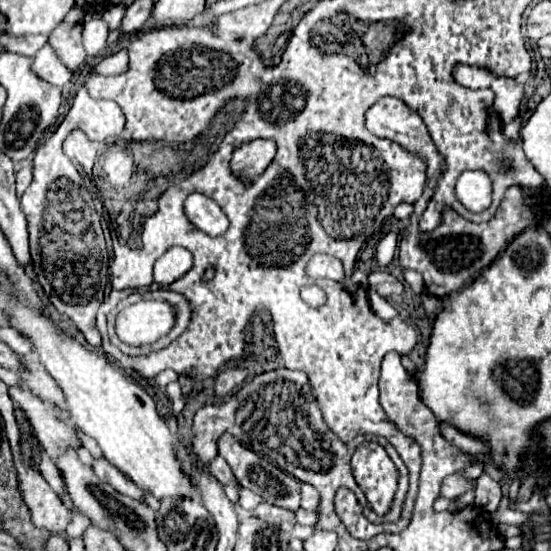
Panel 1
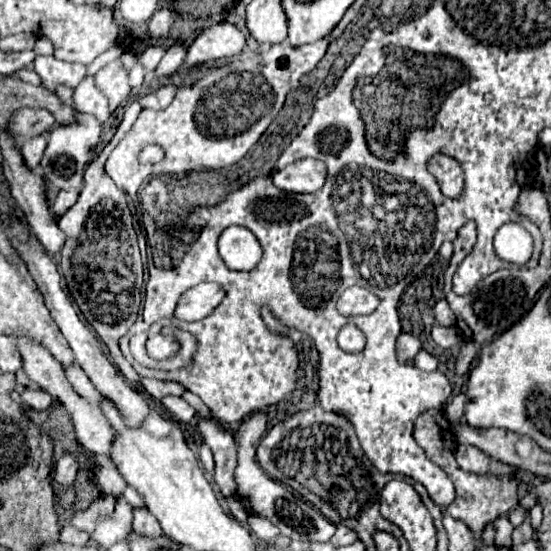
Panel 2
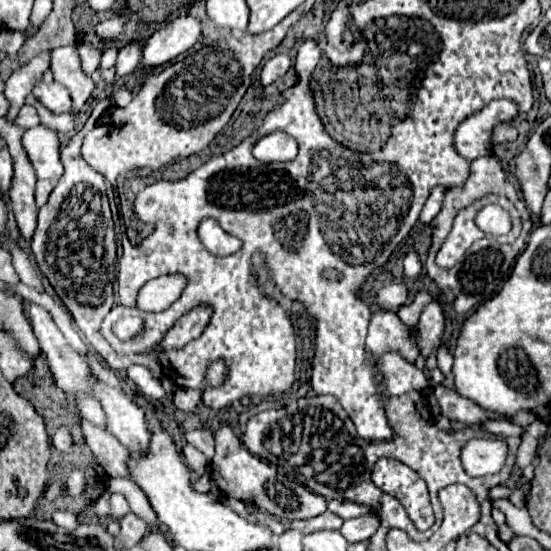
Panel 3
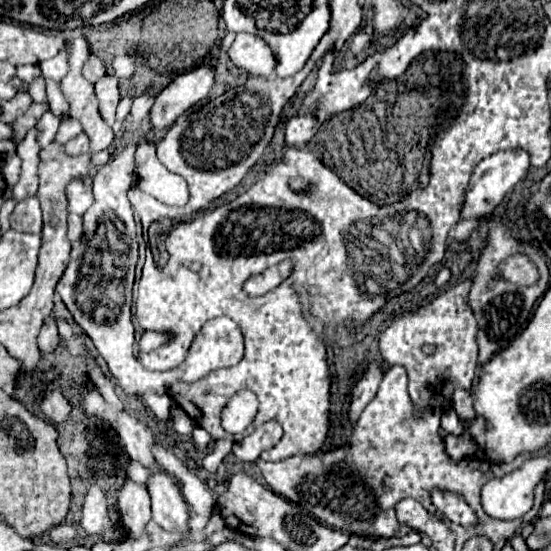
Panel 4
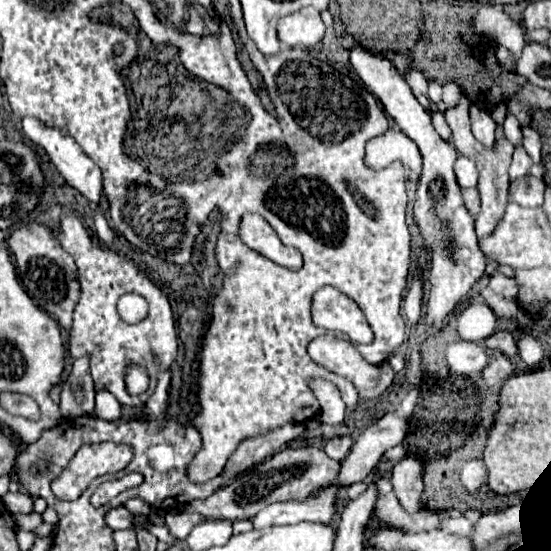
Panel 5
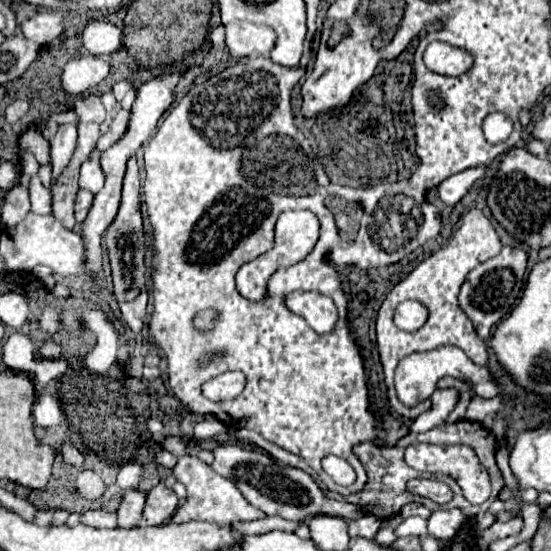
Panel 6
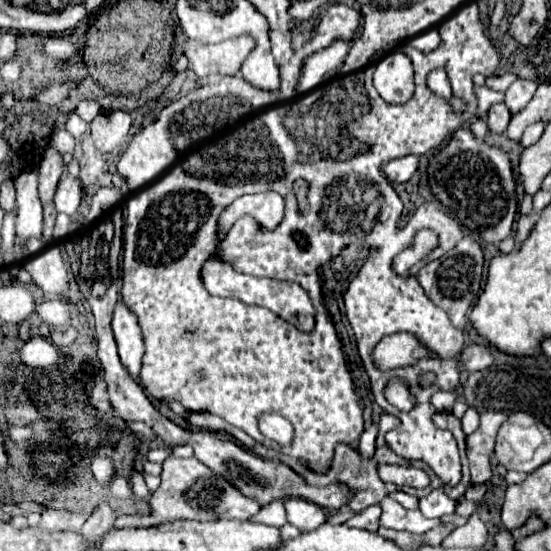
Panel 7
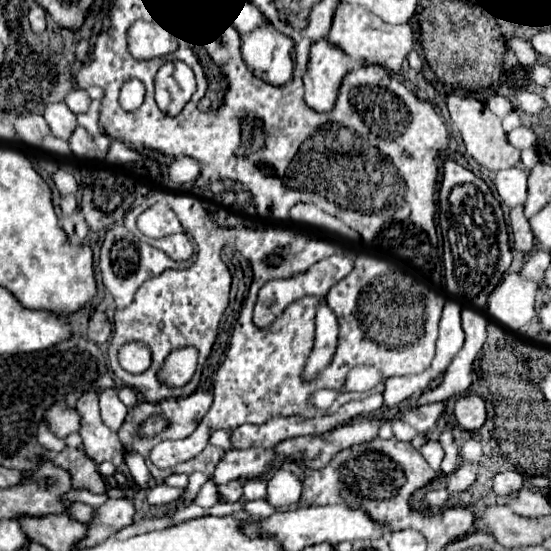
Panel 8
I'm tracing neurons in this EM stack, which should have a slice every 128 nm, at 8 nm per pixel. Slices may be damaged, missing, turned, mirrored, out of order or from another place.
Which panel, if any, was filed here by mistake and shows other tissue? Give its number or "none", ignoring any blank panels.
none

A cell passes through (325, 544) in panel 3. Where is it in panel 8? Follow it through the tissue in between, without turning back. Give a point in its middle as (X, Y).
(284, 489)

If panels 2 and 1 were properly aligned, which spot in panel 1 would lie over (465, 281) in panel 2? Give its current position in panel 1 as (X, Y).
(425, 236)

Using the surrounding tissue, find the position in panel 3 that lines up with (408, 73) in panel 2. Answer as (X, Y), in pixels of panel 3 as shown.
(377, 48)

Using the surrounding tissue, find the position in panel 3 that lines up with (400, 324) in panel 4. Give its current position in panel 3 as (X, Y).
(377, 283)

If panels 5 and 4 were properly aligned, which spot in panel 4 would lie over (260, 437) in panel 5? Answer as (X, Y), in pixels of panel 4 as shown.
(289, 471)

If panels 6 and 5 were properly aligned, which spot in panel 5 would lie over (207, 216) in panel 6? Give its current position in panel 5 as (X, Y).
(341, 213)

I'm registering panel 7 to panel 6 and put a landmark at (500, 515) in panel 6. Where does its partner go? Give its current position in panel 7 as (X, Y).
(477, 502)

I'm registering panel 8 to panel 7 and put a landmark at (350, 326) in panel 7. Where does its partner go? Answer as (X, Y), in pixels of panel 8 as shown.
(230, 308)

